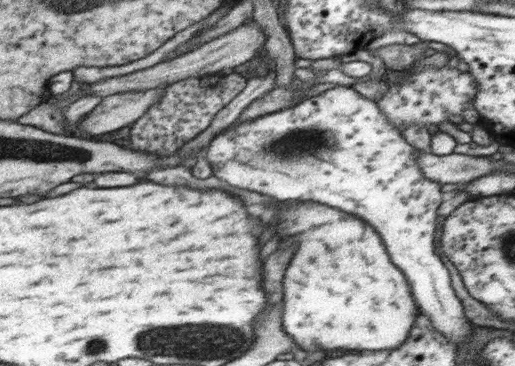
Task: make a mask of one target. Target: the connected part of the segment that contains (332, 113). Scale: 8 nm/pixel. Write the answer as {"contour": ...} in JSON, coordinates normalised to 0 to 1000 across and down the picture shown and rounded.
{"contour":[[[652,235],[575,281],[565,295],[456,344],[423,366],[402,402],[396,426],[410,451],[414,478],[454,511],[524,533],[540,549],[610,544],[617,555],[687,582],[707,604],[718,604],[718,615],[726,615],[726,626],[734,626],[734,637],[750,648],[750,669],[757,669],[757,691],[765,691],[773,735],[788,740],[786,751],[798,773],[814,850],[833,866],[843,899],[862,913],[874,937],[891,943],[907,932],[917,893],[901,872],[897,828],[874,779],[874,746],[866,724],[843,691],[843,637],[852,596],[849,577],[860,552],[854,516],[858,500],[825,484],[810,448],[810,423],[819,421],[819,413],[781,380],[783,369],[769,358],[730,276],[711,270],[680,235]]]}

